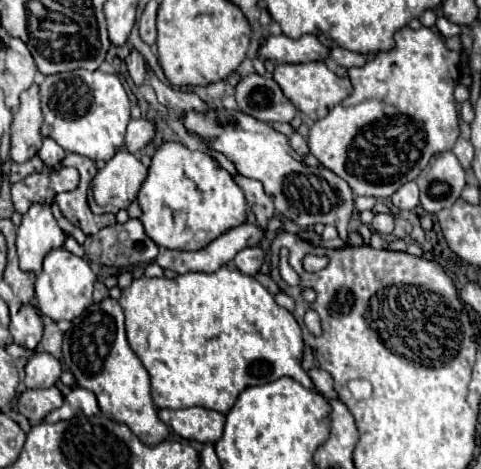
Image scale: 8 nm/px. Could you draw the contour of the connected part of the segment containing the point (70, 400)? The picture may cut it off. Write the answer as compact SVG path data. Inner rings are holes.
M81 387L71 389L71 393L65 397L63 407L51 411L45 421L57 423L61 419L69 419L69 417L75 417L75 415L87 415L87 417L89 415L99 415L97 399L89 389L81 389Z

